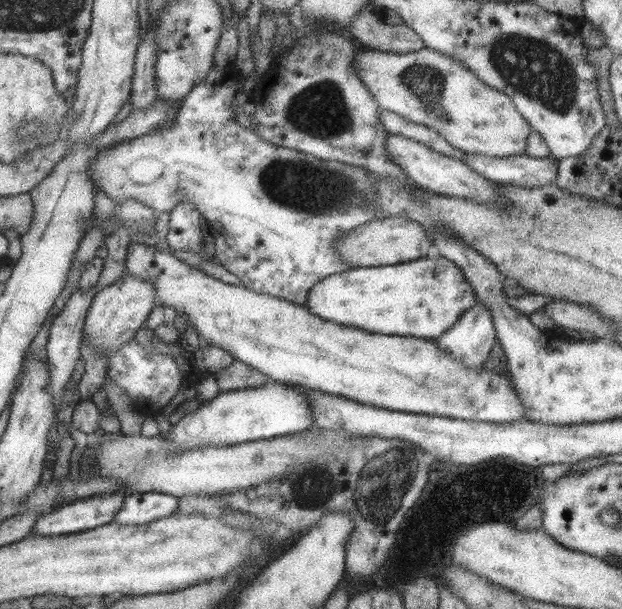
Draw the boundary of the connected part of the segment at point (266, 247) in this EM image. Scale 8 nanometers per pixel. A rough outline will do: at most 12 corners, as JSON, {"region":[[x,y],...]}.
{"region":[[213,64],[101,150],[115,206],[193,203],[243,288],[305,305],[375,219],[364,168],[233,120]]}

